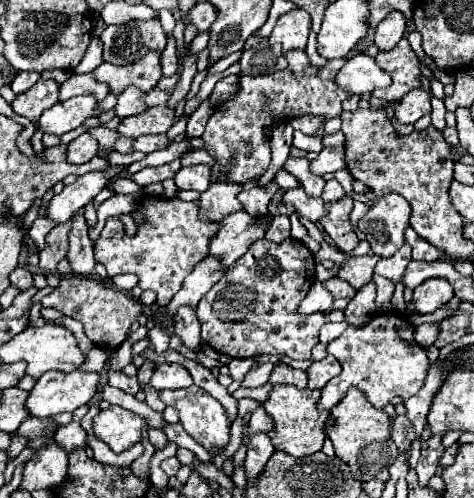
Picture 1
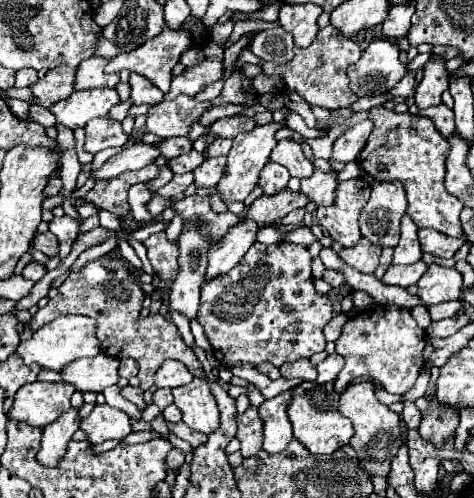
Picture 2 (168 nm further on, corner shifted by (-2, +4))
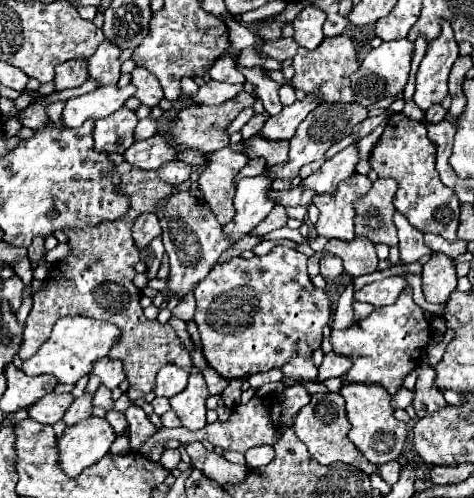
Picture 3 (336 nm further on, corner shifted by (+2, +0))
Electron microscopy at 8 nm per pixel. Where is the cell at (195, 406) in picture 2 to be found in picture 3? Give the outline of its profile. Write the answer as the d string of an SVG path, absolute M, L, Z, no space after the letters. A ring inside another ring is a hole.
M196 373L190 375L186 389L170 399L170 405L172 411L180 417L182 425L190 431L196 431L206 425L206 405L204 405L206 399L208 399L206 381L202 373Z

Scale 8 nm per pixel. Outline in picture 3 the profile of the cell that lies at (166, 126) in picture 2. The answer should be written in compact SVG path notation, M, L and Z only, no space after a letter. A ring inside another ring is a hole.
M242 91L238 97L226 101L224 105L192 105L182 109L172 121L170 121L170 135L172 135L172 143L180 145L180 147L194 147L202 153L214 153L218 149L224 149L230 145L230 137L226 133L226 127L236 119L236 115L244 109L244 107L252 107L254 99Z

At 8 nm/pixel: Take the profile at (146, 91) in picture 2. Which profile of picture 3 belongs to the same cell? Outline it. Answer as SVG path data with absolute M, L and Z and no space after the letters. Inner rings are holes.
M136 67L136 69L132 71L132 85L136 85L134 97L140 99L140 101L142 101L144 105L148 105L148 107L158 105L160 99L164 97L162 87L160 87L156 75L150 73L150 71L146 71L146 69L142 69L142 67Z

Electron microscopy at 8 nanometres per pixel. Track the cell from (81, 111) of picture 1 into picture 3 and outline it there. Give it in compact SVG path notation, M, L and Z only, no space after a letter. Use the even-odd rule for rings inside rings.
M106 85L96 91L66 101L62 121L66 127L80 127L86 119L102 119L118 111L134 95L134 85Z

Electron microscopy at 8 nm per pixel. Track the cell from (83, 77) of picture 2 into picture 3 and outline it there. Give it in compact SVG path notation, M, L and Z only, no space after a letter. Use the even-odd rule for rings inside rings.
M108 39L98 47L98 51L88 59L90 77L100 85L114 85L120 79L120 53L122 49Z

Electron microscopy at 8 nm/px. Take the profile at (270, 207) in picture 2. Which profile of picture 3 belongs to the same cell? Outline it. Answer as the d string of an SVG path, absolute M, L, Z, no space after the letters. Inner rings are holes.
M298 185L298 187L290 187L290 189L286 189L286 191L270 191L270 197L278 203L278 205L284 205L284 207L296 207L296 205L304 205L304 207L308 207L310 203L312 203L312 197L314 197L316 193L314 191L310 191L308 187L302 187L302 185Z

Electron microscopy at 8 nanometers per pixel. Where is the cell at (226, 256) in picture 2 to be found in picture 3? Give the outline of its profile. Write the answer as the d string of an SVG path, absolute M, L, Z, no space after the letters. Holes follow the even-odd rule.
M262 171L256 177L244 177L238 183L236 197L234 197L234 207L236 207L236 217L232 223L224 227L226 235L232 237L236 243L242 239L252 227L256 227L276 205L274 199L268 197L272 191L272 181L266 171Z

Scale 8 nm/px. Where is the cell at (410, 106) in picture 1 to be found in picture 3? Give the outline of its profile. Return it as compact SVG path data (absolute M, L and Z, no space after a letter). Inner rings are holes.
M450 21L442 23L438 39L428 43L426 55L416 73L416 93L414 101L422 111L434 103L442 103L448 95L448 75L458 57L458 45L454 41L454 31Z

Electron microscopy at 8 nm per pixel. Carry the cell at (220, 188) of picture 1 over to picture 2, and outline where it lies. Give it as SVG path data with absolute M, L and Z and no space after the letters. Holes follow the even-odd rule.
M270 123L270 125L262 125L262 127L254 127L248 133L240 133L234 137L234 145L228 153L228 163L226 163L226 171L220 179L220 183L216 185L220 191L220 197L228 203L228 201L244 201L250 191L254 189L254 185L258 183L260 171L262 167L270 161L270 153L276 145L274 139L274 131L278 131L282 125L280 123Z

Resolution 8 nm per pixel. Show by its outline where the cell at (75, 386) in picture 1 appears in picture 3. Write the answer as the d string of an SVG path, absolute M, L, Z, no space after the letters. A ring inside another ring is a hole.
M100 359L98 363L94 363L94 375L100 377L102 385L106 385L108 389L114 389L118 387L124 379L126 379L126 373L124 373L124 367L122 367L122 361L116 361L116 359Z

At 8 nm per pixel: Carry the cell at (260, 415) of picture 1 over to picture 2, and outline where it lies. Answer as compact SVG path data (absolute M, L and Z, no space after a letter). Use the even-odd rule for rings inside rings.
M280 393L274 399L264 401L258 407L260 419L264 421L264 440L262 449L268 453L280 453L288 447L292 435L292 425L286 415L290 393Z

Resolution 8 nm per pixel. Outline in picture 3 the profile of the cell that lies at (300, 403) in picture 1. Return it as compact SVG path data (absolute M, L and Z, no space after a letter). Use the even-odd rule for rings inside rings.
M316 393L316 395L312 395L312 401L306 407L302 407L302 411L296 415L294 431L318 463L330 465L330 463L342 461L342 463L350 463L350 465L358 467L366 475L378 473L378 465L364 459L364 455L348 439L350 423L346 419L346 407L344 407L344 399L340 393Z

